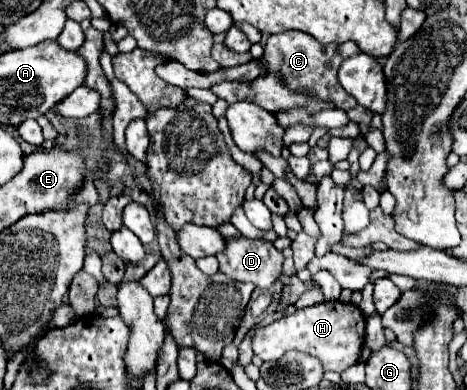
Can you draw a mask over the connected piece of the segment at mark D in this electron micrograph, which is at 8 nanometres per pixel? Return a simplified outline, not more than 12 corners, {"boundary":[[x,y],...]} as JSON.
{"boundary":[[229,238],[219,272],[269,288],[283,254],[263,240]]}

